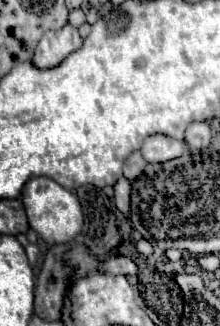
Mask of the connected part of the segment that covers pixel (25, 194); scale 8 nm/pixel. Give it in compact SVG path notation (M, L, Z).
M32 178L30 182L26 182L22 188L22 202L30 228L48 244L70 242L76 238L76 234L82 228L84 218L82 218L82 208L78 198L70 190L54 182L52 178Z

